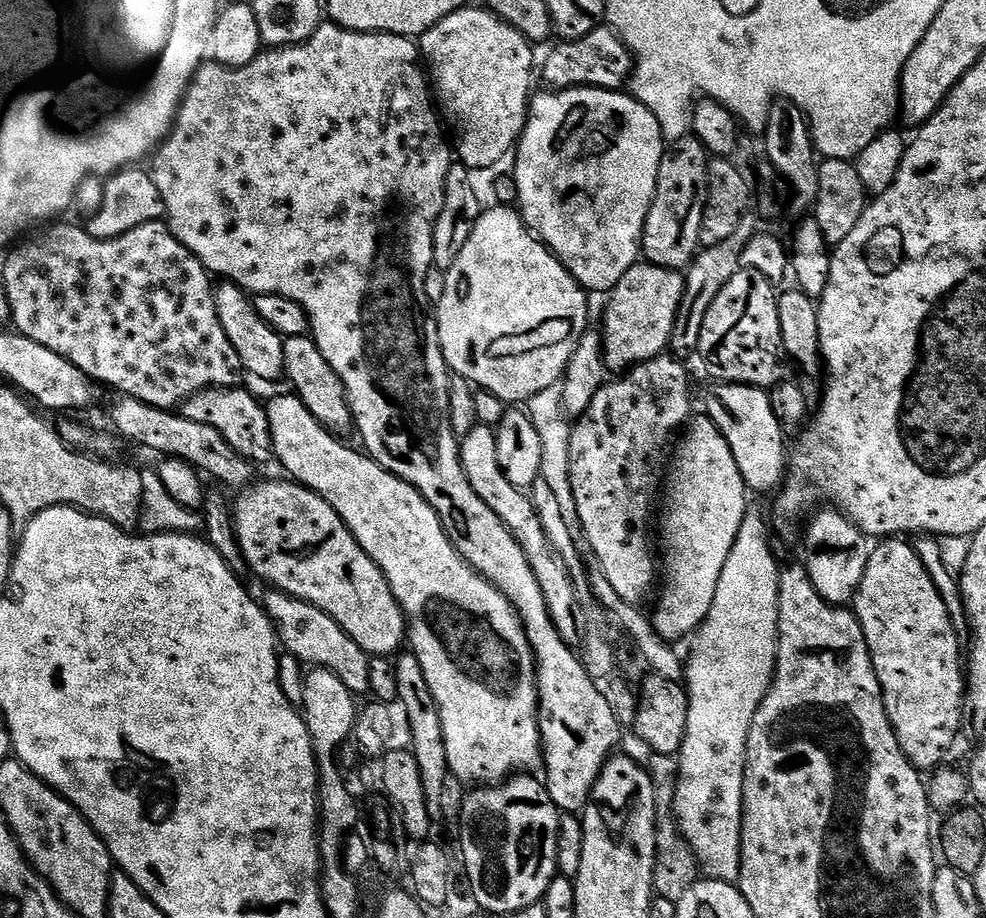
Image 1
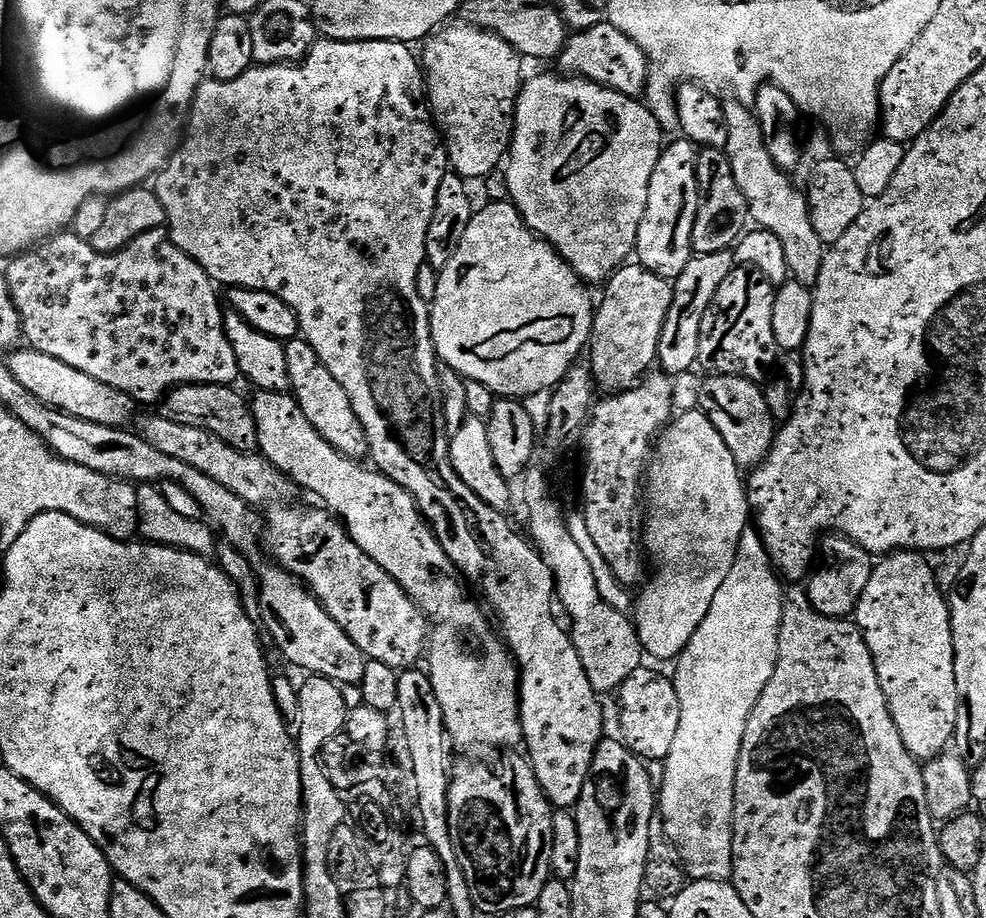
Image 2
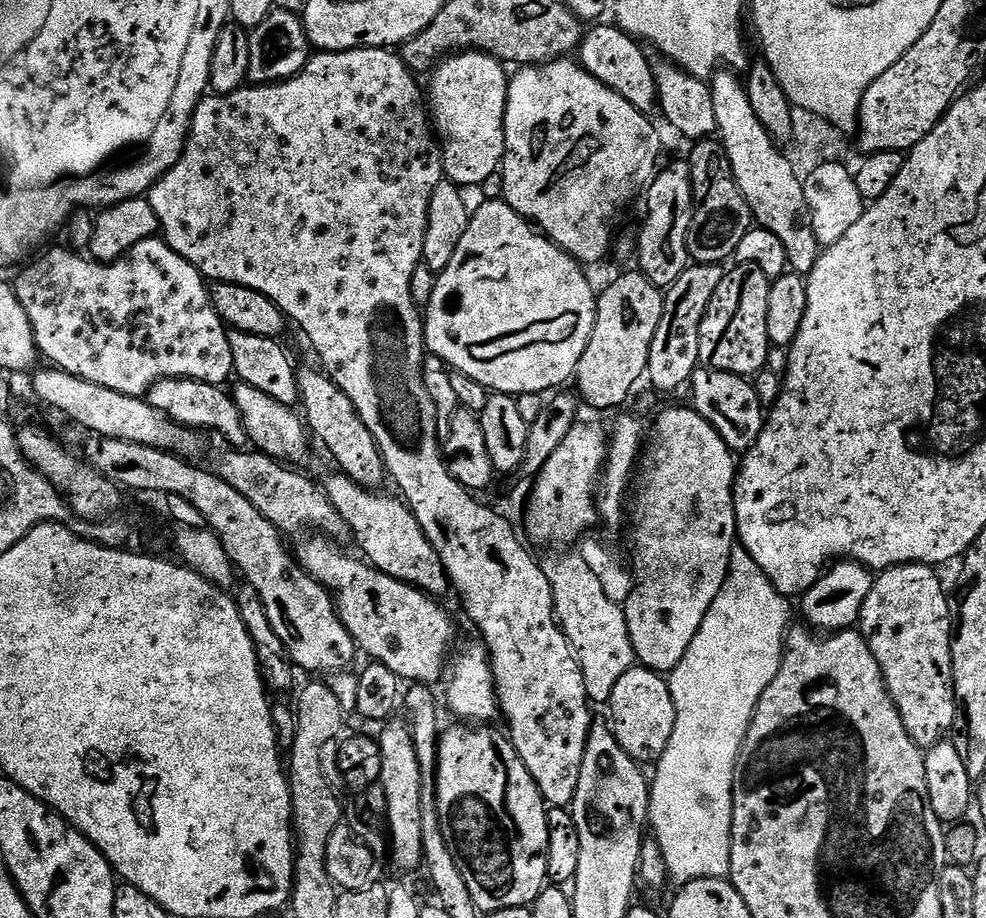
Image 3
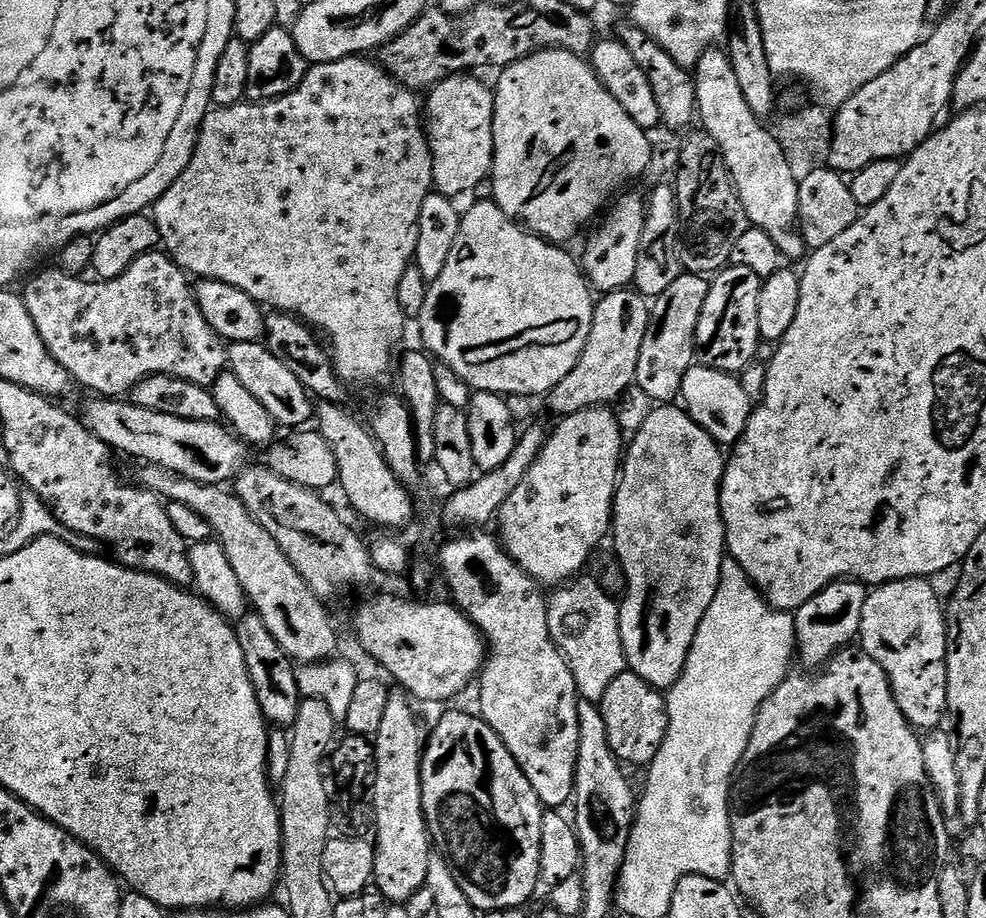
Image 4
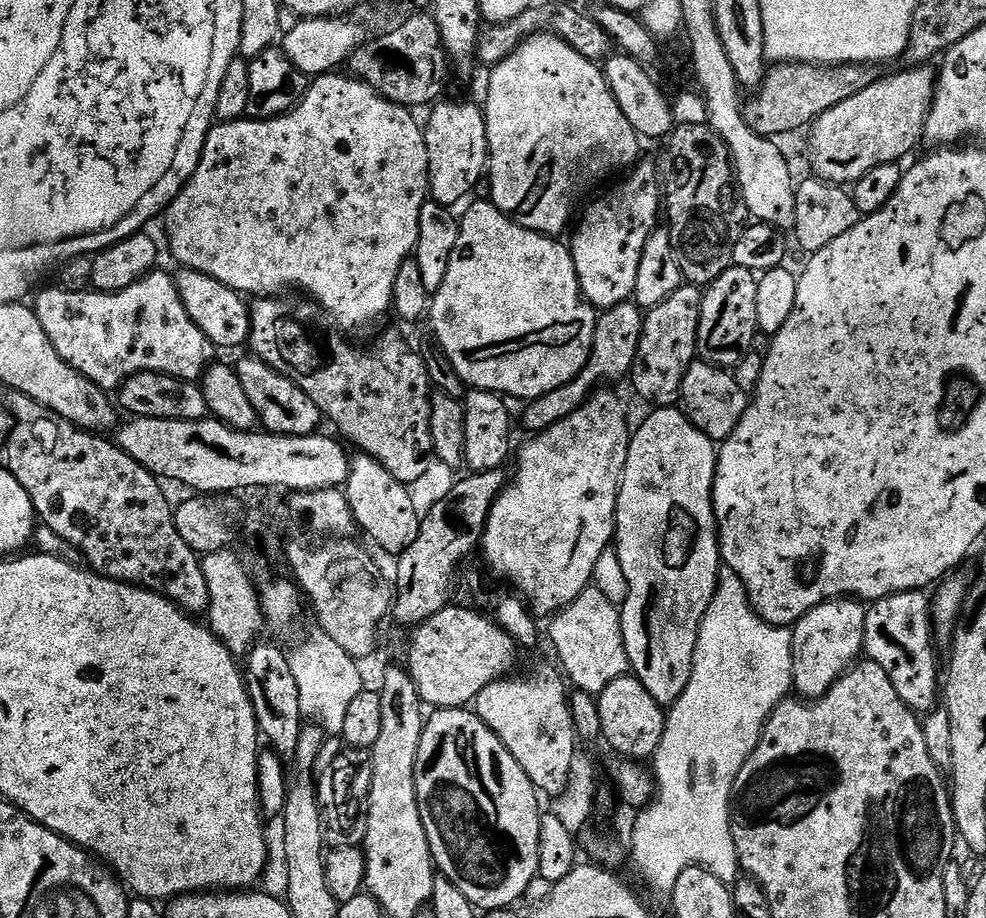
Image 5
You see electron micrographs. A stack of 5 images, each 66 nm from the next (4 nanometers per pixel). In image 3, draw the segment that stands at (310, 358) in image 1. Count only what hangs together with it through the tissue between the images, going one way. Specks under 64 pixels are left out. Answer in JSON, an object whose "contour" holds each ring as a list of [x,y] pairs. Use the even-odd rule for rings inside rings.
{"contour":[[[301,367],[297,371],[296,381],[300,387],[300,404],[308,411],[307,427],[315,439],[317,436],[328,447],[329,454],[336,459],[336,464],[340,467],[337,469],[363,488],[379,489],[379,484],[386,480],[384,459],[378,442],[374,442],[374,434],[366,430],[366,422],[362,422],[354,402],[350,402],[350,398],[346,398],[346,394],[328,377],[327,372],[319,367]]]}

